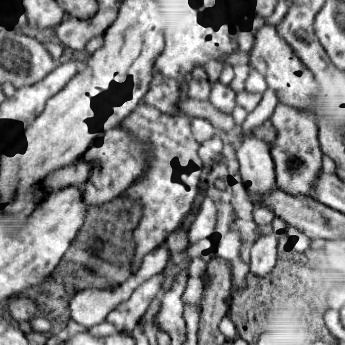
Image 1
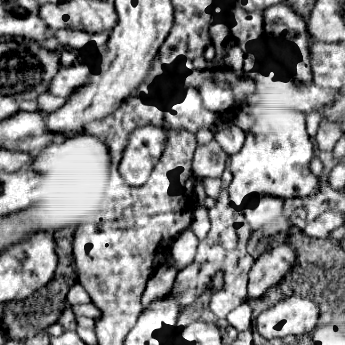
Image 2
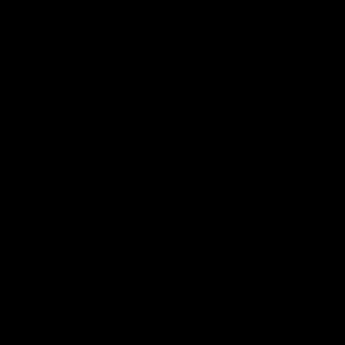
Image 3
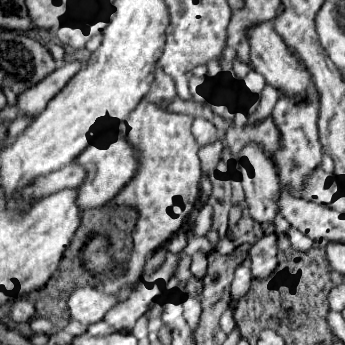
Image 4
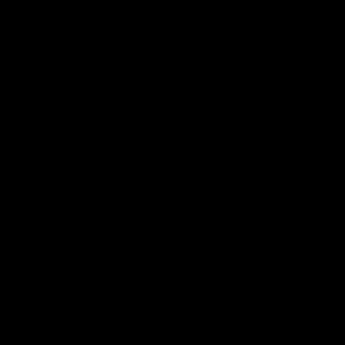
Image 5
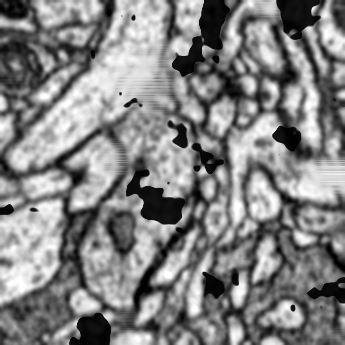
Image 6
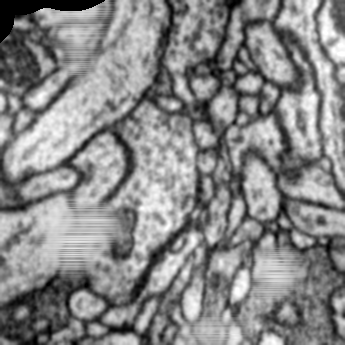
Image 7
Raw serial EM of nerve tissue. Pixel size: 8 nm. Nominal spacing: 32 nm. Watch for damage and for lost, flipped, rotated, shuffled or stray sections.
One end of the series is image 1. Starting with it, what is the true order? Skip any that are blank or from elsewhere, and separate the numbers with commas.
1, 4, 7, 6, 2

